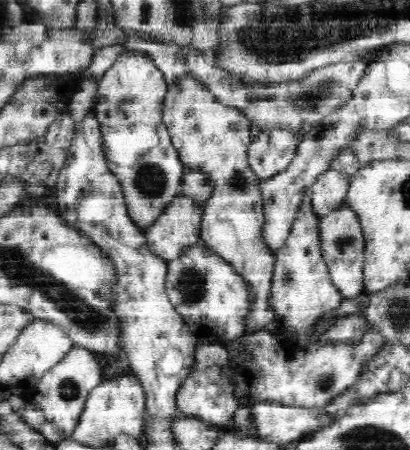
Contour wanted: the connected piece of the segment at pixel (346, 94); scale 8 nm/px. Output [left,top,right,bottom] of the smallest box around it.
[128,35,366,135]

